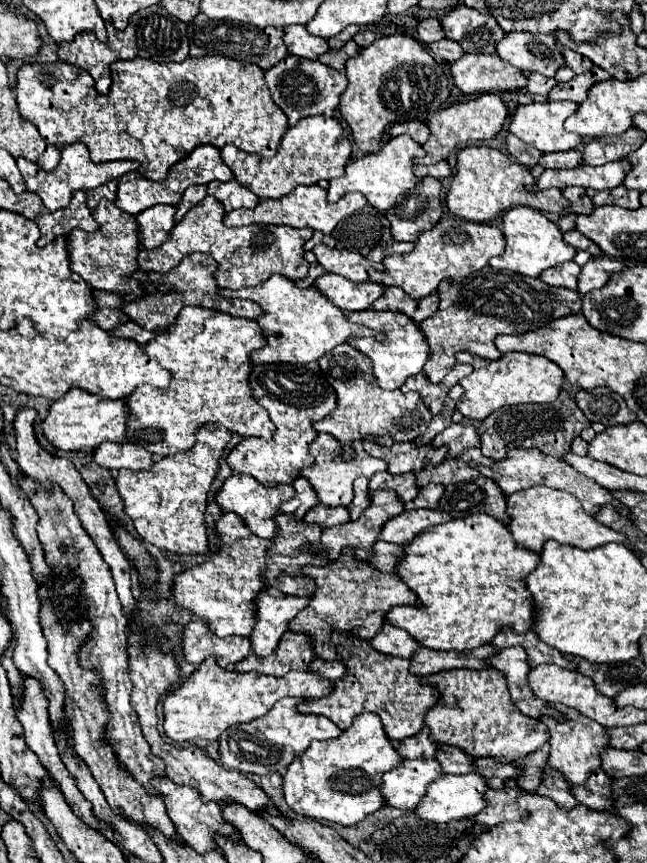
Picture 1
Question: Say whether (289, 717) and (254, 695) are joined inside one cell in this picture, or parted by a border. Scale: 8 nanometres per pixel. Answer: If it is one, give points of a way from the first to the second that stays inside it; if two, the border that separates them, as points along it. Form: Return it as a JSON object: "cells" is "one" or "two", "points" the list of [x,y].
{"cells":"two","points":[[231,727],[249,723],[255,720],[255,718],[266,716],[267,712],[270,712],[271,708],[283,698],[292,697],[305,700]]}

